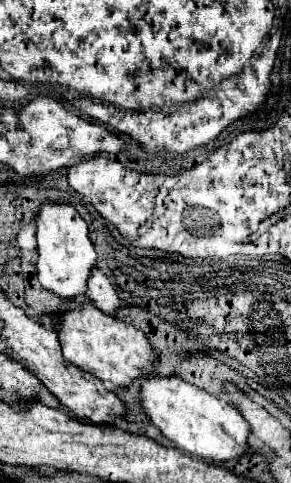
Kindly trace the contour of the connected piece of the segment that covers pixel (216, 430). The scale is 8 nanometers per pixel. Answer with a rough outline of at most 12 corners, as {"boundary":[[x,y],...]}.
{"boundary":[[147,375],[137,399],[175,447],[227,461],[249,425],[177,375]]}

